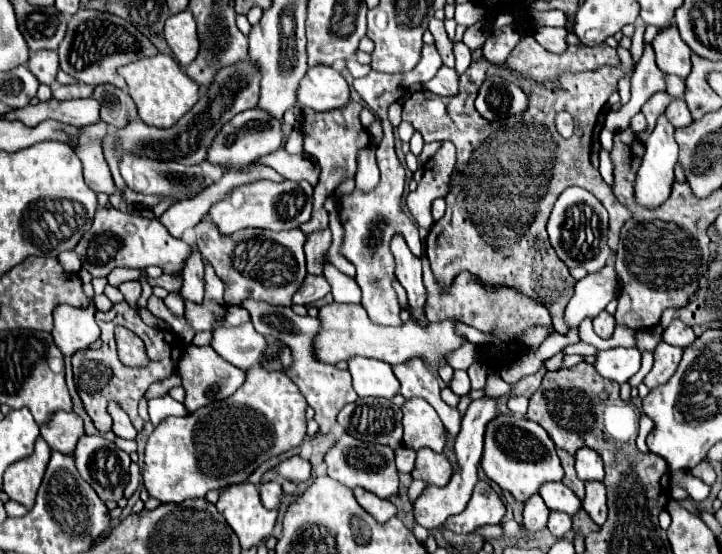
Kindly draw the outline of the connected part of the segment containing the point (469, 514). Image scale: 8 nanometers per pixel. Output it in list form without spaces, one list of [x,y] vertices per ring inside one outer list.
[[[478,481],[466,509],[448,517],[444,527],[454,533],[472,533],[484,525],[498,525],[504,511],[504,503],[500,501],[498,493],[486,481]]]

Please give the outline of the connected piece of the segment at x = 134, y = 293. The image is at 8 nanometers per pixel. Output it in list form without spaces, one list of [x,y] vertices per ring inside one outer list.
[[[128,281],[128,283],[122,283],[118,289],[124,293],[126,301],[128,301],[132,307],[136,307],[136,301],[138,301],[138,297],[140,297],[140,293],[142,293],[140,283],[138,283],[138,281]]]

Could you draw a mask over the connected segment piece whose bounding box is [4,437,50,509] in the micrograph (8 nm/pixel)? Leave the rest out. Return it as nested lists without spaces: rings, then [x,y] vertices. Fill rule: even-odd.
[[[38,437],[34,453],[12,463],[12,467],[8,467],[8,471],[4,473],[4,491],[8,493],[8,497],[22,503],[26,509],[32,509],[48,461],[50,447],[42,437]]]

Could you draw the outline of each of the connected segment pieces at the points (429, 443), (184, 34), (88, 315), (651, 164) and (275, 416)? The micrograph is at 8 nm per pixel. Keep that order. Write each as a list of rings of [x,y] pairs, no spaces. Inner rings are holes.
[[[406,399],[402,405],[402,425],[404,425],[404,447],[408,449],[422,449],[428,447],[440,453],[446,445],[448,431],[440,423],[434,407],[424,399]]]
[[[182,11],[168,19],[166,27],[164,27],[164,37],[166,37],[170,49],[174,51],[176,61],[182,67],[190,65],[196,59],[196,55],[200,51],[200,41],[198,41],[198,33],[196,33],[196,21],[190,11]]]
[[[60,305],[54,309],[52,339],[64,357],[72,357],[76,351],[88,349],[100,337],[94,313],[94,305],[88,309],[76,309],[70,305]]]
[[[660,115],[654,131],[646,139],[646,155],[644,155],[644,161],[638,169],[638,177],[636,177],[636,185],[634,185],[636,203],[640,203],[644,207],[660,207],[668,199],[670,189],[672,189],[672,181],[674,181],[676,159],[678,159],[678,143],[674,139],[674,127],[666,119],[666,115]]]
[[[260,365],[252,367],[252,371],[246,373],[244,385],[228,399],[200,407],[186,417],[168,417],[152,431],[146,443],[142,467],[142,479],[148,495],[160,503],[182,503],[186,499],[204,497],[210,489],[244,483],[264,461],[302,443],[306,435],[306,407],[308,403],[304,395],[290,379],[286,379],[284,371],[266,371]]]

